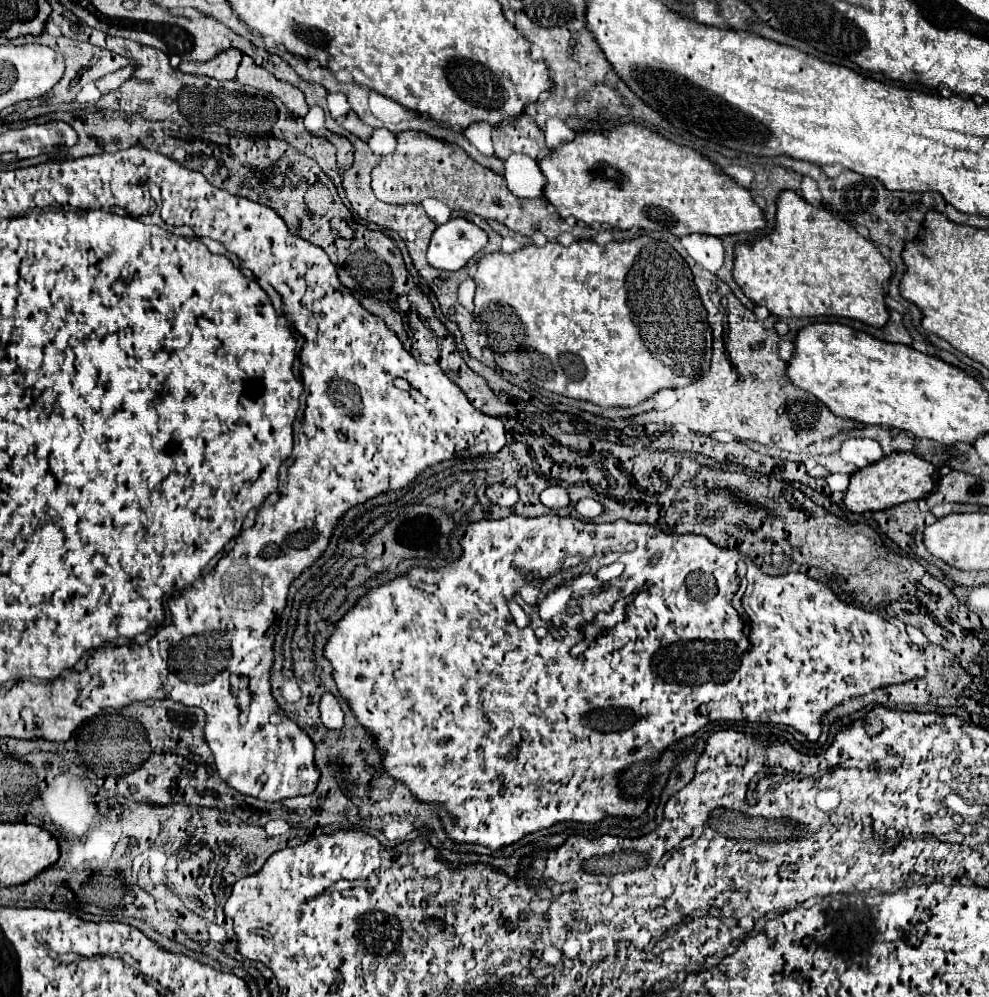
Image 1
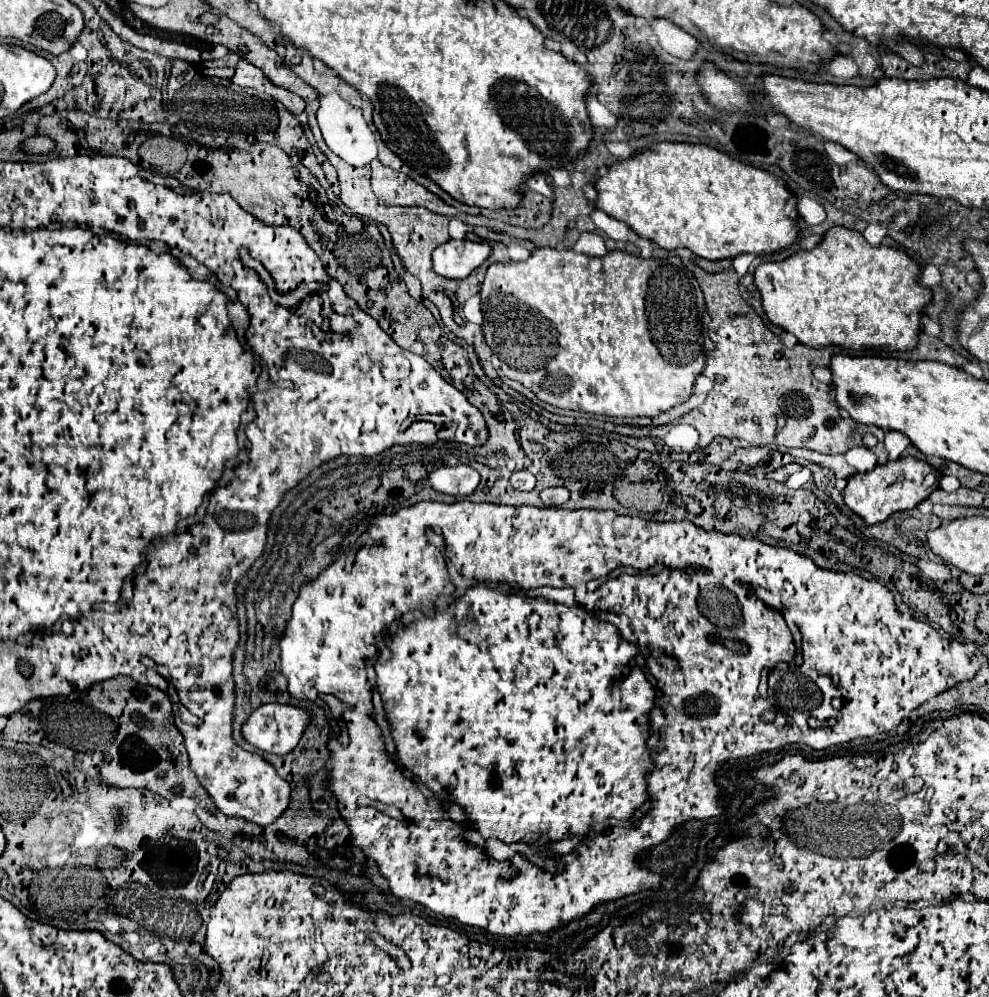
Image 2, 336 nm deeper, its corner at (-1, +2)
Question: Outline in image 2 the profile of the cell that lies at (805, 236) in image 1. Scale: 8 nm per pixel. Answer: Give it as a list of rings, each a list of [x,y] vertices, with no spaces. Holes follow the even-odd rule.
[[[835,226],[829,230],[829,234],[821,240],[821,244],[809,252],[799,252],[783,262],[769,262],[769,264],[761,264],[755,272],[755,286],[761,292],[763,298],[763,308],[767,318],[771,320],[771,324],[783,328],[785,332],[791,332],[797,336],[797,340],[805,346],[811,348],[827,348],[827,346],[841,346],[841,348],[849,348],[849,350],[873,350],[873,348],[883,348],[883,350],[913,350],[917,346],[917,338],[921,334],[921,316],[925,314],[925,306],[931,304],[933,300],[933,292],[929,288],[923,288],[919,284],[919,276],[921,276],[921,268],[919,264],[909,258],[903,250],[899,248],[889,248],[889,246],[871,246],[861,234],[857,234],[855,230],[847,230],[841,226]]]

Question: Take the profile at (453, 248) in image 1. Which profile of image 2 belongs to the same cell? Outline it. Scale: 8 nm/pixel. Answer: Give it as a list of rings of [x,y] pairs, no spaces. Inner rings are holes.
[[[449,240],[433,252],[433,270],[443,278],[463,280],[491,254],[489,244],[471,240]]]

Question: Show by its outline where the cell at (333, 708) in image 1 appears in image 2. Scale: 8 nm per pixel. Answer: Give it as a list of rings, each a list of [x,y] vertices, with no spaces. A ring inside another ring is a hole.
[[[265,704],[249,714],[241,734],[251,746],[283,756],[297,746],[307,724],[309,714],[297,706]]]

